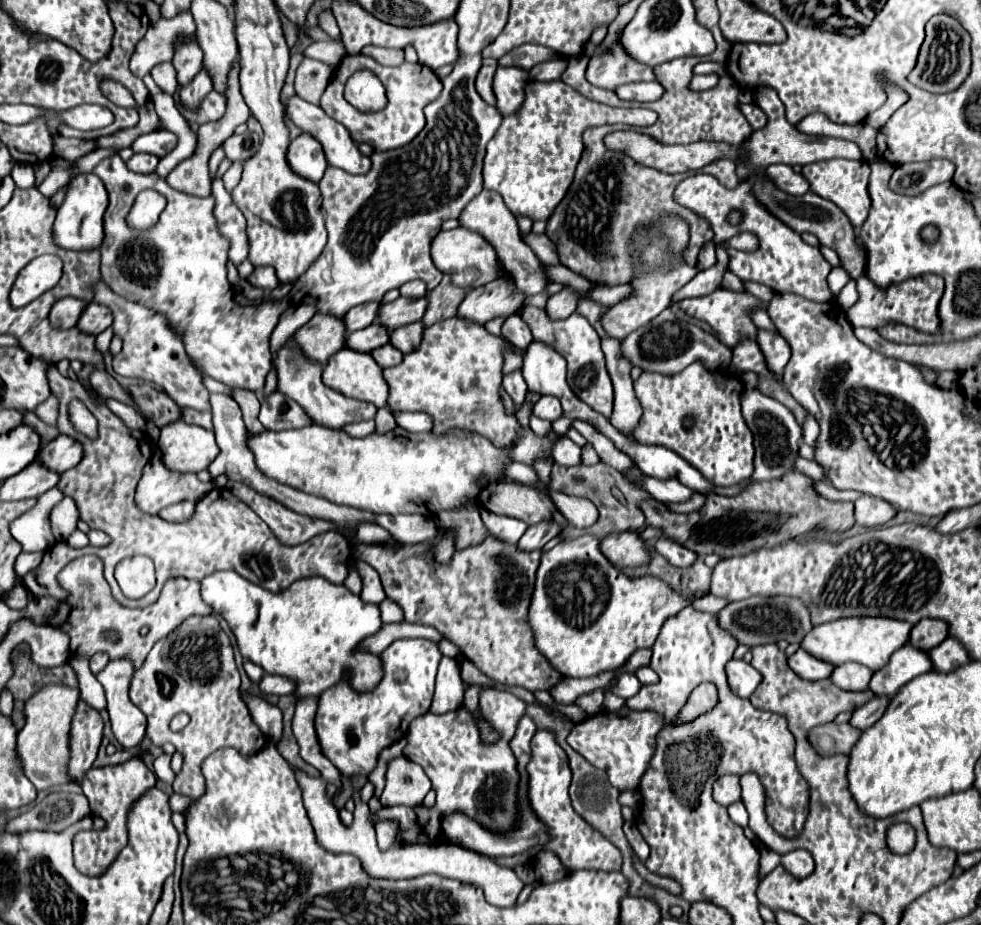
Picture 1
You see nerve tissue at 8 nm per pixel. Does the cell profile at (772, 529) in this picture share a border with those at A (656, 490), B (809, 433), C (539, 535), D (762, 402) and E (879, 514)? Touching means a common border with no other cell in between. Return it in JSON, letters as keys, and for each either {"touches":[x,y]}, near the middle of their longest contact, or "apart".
{"A":{"touches":[658,500]},"B":"apart","C":"apart","D":{"touches":[772,479]},"E":{"touches":[853,512]}}

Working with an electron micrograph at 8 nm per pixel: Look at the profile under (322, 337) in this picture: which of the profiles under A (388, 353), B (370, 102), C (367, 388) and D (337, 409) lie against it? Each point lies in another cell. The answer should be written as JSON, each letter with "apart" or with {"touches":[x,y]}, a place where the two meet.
{"A":"apart","B":"apart","C":{"touches":[332,354]},"D":{"touches":[304,352]}}

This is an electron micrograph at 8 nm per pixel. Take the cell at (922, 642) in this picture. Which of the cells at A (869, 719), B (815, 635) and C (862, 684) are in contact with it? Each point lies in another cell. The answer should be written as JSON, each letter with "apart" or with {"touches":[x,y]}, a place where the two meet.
{"A":"apart","B":{"touches":[909,633]},"C":"apart"}

